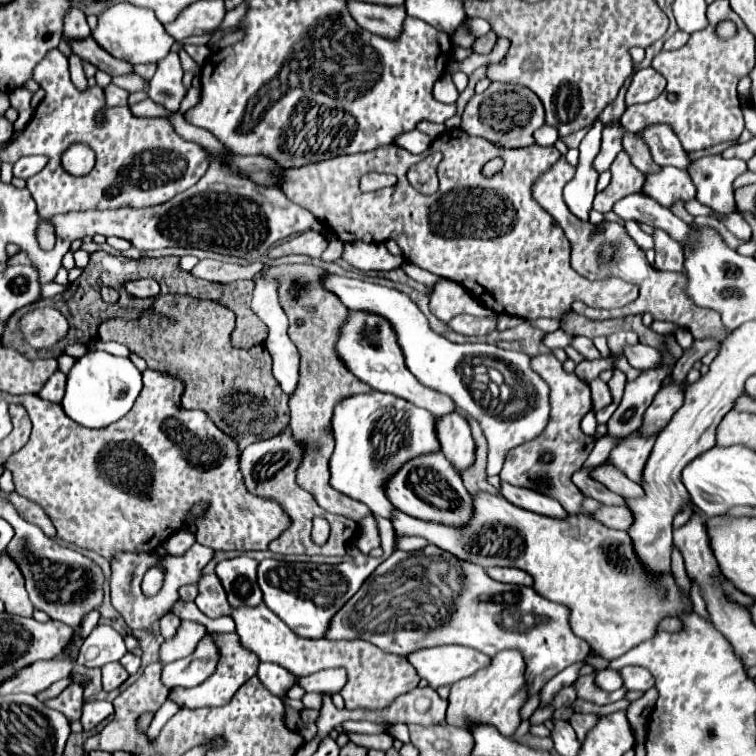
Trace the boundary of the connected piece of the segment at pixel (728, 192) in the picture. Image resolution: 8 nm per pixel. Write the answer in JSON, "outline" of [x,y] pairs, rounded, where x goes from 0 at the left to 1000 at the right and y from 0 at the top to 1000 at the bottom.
{"outline":[[[954,204],[927,206],[914,212],[909,228],[922,246],[922,265],[940,272],[951,283],[972,280],[970,265],[970,238],[988,225],[985,212],[956,209]]]}

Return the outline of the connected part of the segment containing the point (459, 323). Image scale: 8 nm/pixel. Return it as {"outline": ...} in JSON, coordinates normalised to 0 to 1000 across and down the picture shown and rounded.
{"outline":[[[610,415],[604,421],[599,421],[594,426],[594,431],[607,439],[607,442],[615,442],[615,444],[642,444],[647,439],[655,437],[655,426],[657,421],[628,421],[628,418],[618,418],[618,415]]]}

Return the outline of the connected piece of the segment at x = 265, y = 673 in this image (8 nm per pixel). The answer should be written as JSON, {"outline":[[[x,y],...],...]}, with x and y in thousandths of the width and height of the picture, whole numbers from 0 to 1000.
{"outline":[[[344,876],[343,899],[345,899],[348,907],[351,907],[356,915],[361,915],[364,921],[377,921],[377,915],[389,905],[392,897],[366,878]]]}

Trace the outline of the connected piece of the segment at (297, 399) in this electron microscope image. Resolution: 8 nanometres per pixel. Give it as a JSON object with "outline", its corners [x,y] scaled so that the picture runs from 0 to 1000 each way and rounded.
{"outline":[[[269,343],[255,354],[253,361],[261,368],[278,373],[304,374],[316,369],[333,370],[347,357],[356,370],[369,373],[369,399],[382,421],[382,447],[393,458],[398,479],[396,479],[396,505],[390,519],[382,524],[382,542],[385,542],[385,571],[390,585],[403,595],[396,619],[393,619],[393,640],[411,651],[417,664],[440,680],[451,680],[456,685],[464,685],[470,690],[480,688],[488,680],[485,669],[478,669],[478,664],[467,664],[464,659],[456,659],[456,653],[448,653],[435,643],[435,601],[438,585],[440,585],[440,569],[438,569],[438,553],[440,540],[446,532],[467,524],[467,521],[488,521],[496,519],[488,508],[478,505],[472,497],[467,497],[456,479],[446,471],[446,450],[451,444],[451,431],[462,421],[462,410],[454,405],[454,399],[433,384],[427,376],[433,370],[433,357],[414,349],[374,349],[374,352],[349,352],[339,345],[332,349],[306,349],[283,343]]]}

